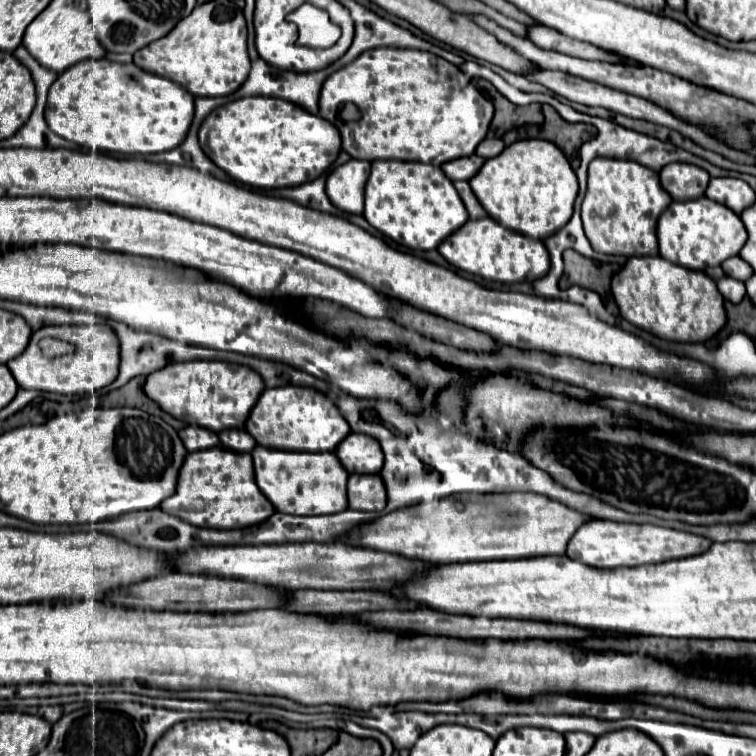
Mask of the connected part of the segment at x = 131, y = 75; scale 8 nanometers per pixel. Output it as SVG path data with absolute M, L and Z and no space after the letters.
M106 58L82 60L64 70L50 86L44 116L54 134L80 146L116 154L156 154L180 146L186 138L194 116L194 96L168 78L144 72L136 64L120 64Z

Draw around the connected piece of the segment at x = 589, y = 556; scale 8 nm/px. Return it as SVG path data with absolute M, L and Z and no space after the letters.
M588 520L570 538L566 556L594 568L620 568L620 566L642 566L658 564L674 558L688 558L710 548L710 540L678 532L670 528L660 528L652 524L622 524L612 520Z

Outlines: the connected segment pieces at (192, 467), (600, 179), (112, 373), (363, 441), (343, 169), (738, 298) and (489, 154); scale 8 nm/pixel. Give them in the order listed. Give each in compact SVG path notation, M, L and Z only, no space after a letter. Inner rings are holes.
M222 450L190 452L178 474L176 492L160 508L192 526L200 528L246 528L270 518L276 510L254 482L250 453Z
M594 158L588 168L588 190L582 202L582 222L586 238L596 252L616 254L616 256L656 256L656 220L672 202L670 194L660 186L658 174L634 160L618 158Z
M108 324L44 326L32 334L28 348L18 358L12 358L6 366L10 368L20 388L54 392L54 394L82 394L82 392L96 392L114 382L114 378L118 376L118 364L120 364L118 352L120 352L118 338ZM44 336L72 342L76 344L76 352L50 360L38 348L38 340L42 340Z
M348 434L336 448L336 456L348 474L378 474L384 464L378 440L366 434Z
M348 160L346 164L332 170L332 174L326 180L326 194L330 202L348 214L362 214L364 184L368 174L368 160Z
M724 276L724 278L720 278L716 284L718 284L720 294L722 294L726 300L730 300L732 304L742 302L742 298L744 298L744 294L746 294L746 288L744 288L744 284L742 284L740 280L734 280L734 278L730 278L730 276Z
M486 138L480 142L480 146L476 148L476 154L482 158L494 158L496 154L500 154L504 150L504 142L500 138Z

